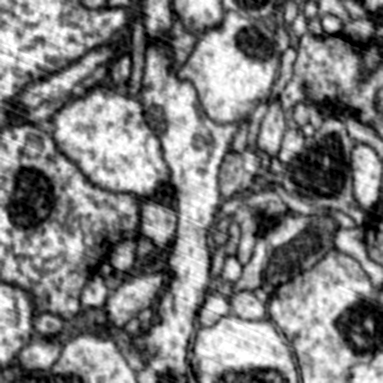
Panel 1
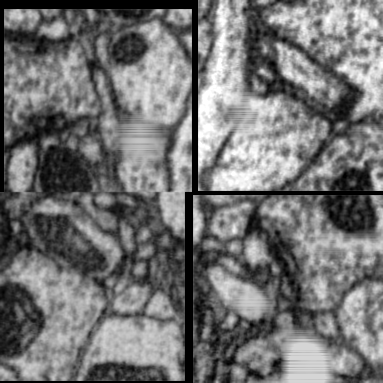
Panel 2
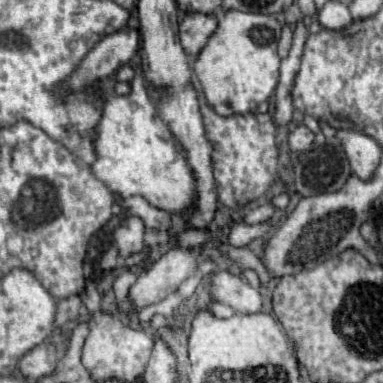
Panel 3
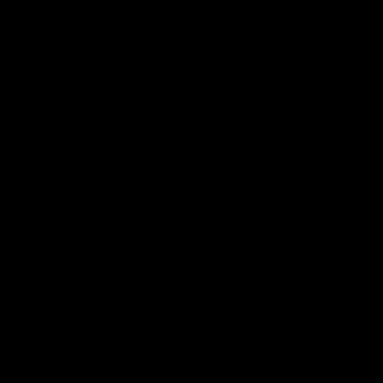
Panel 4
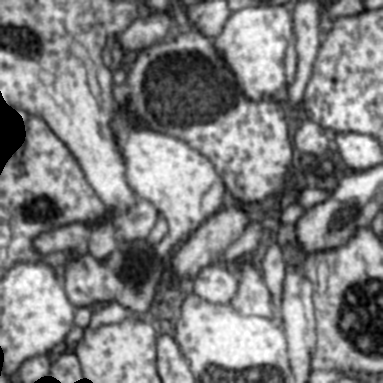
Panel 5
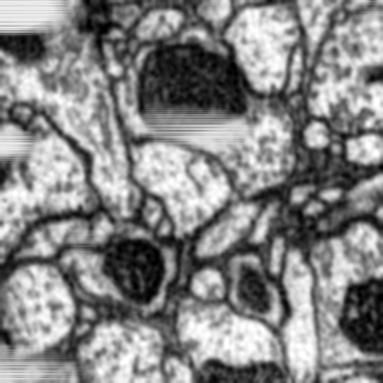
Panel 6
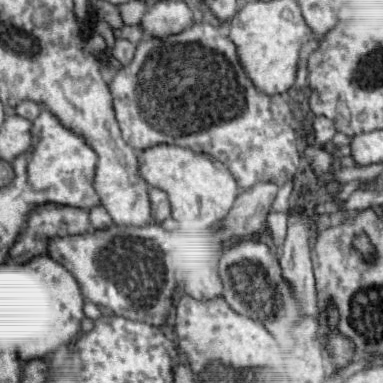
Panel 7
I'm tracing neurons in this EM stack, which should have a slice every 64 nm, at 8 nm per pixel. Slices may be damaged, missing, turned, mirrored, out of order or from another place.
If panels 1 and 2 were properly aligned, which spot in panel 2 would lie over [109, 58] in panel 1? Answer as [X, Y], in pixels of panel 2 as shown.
[279, 57]

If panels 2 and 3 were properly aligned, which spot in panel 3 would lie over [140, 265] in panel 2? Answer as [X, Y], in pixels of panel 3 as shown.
[235, 267]

